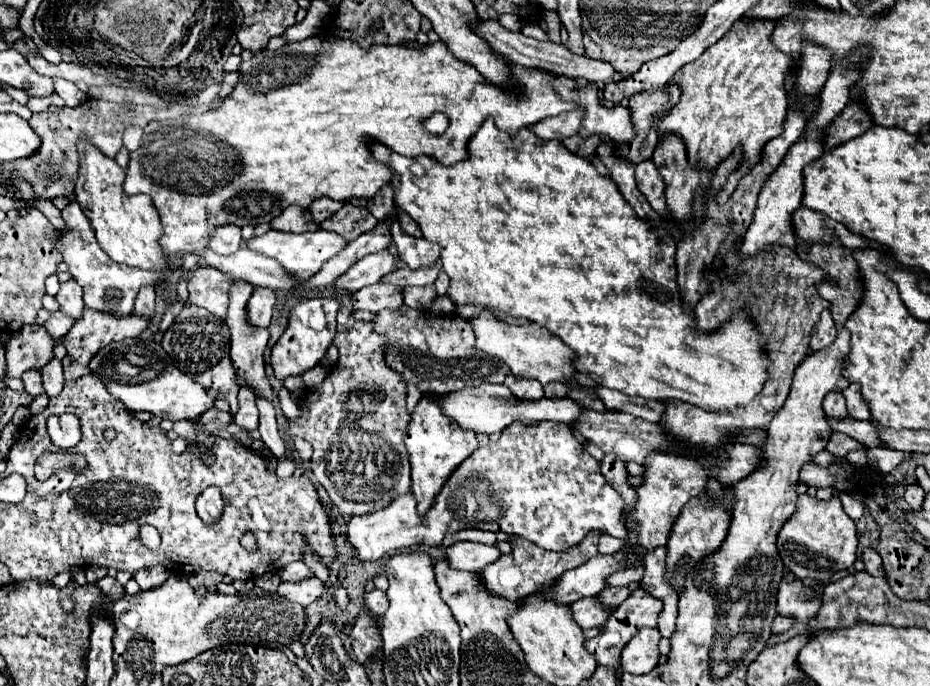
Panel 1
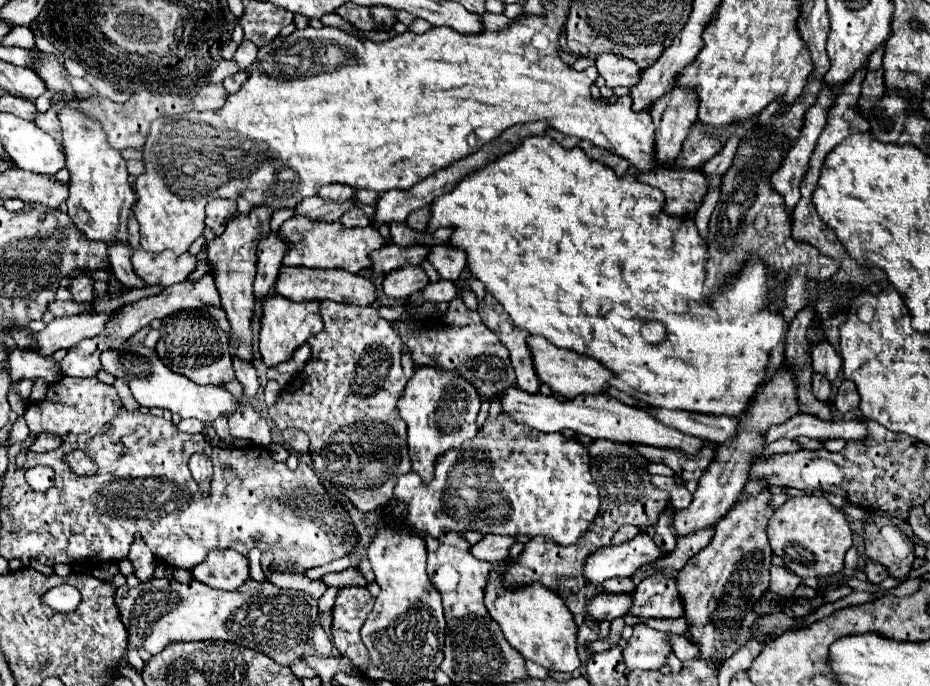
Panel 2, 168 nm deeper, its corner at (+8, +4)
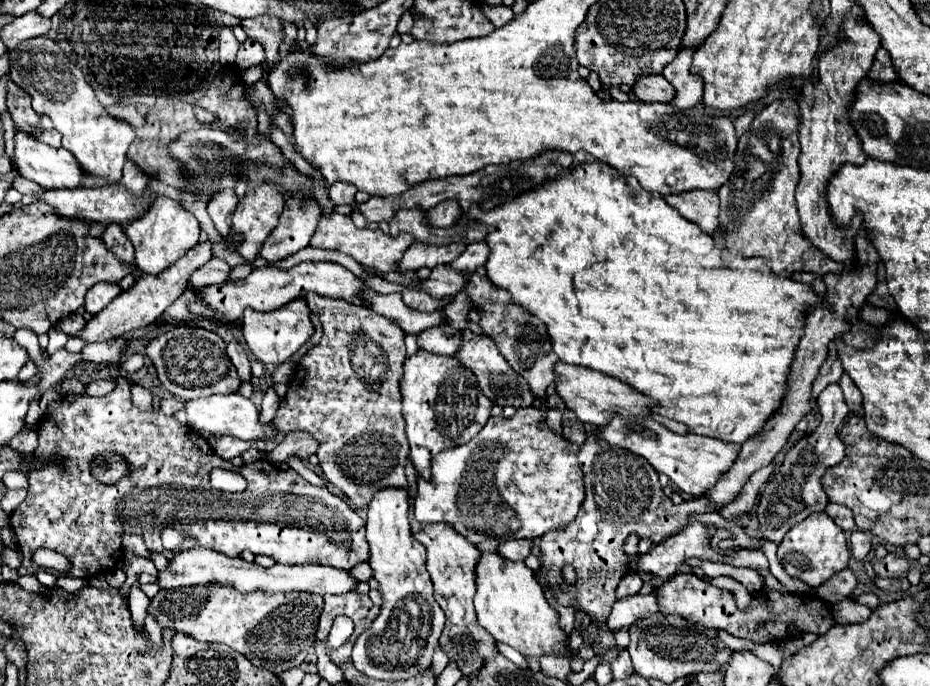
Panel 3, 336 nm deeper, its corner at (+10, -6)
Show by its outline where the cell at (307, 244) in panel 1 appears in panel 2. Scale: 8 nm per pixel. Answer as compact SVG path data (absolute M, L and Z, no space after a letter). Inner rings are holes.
M293 216L279 228L279 236L289 242L289 252L283 258L285 266L307 266L307 268L343 268L353 274L359 274L371 266L369 254L375 248L387 244L387 240L379 234L377 226L365 228L343 228L339 220L325 222L325 220L311 220L307 216Z

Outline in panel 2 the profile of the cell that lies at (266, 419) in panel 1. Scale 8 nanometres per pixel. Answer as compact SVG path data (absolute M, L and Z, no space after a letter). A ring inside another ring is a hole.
M235 356L235 358L233 358L233 366L235 366L237 380L239 380L239 382L243 384L243 388L245 388L245 396L249 396L249 398L257 396L259 380L257 380L257 374L255 374L253 364L247 364L245 360L239 360L239 358Z

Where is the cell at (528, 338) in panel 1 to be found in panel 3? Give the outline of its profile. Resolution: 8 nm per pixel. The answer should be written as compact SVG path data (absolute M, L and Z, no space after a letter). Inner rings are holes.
M557 362L555 364L555 386L557 386L557 394L563 398L565 406L583 424L603 426L609 420L609 414L615 414L615 412L621 414L623 418L649 414L649 398L645 398L641 392L633 390L625 382L611 378L607 374L601 374L597 370L591 370L591 368Z

